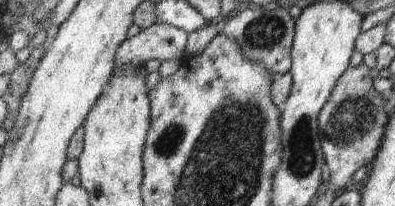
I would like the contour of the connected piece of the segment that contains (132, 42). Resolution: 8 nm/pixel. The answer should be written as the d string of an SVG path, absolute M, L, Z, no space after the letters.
M156 21L118 47L114 65L127 62L143 65L148 59L157 59L162 63L167 59L183 59L186 34L182 29Z

